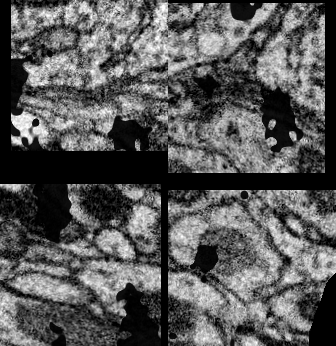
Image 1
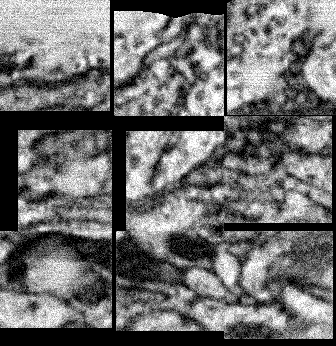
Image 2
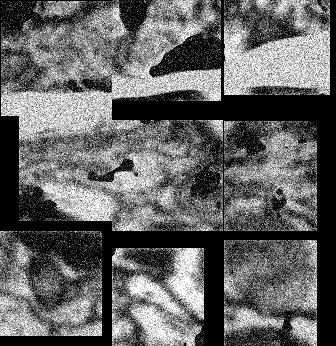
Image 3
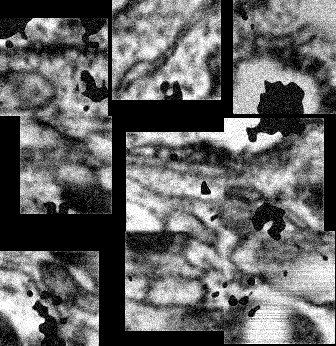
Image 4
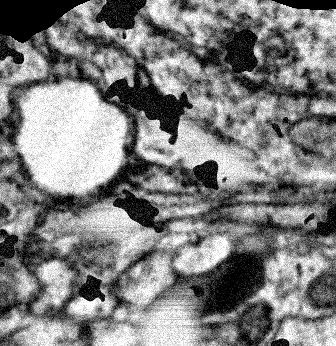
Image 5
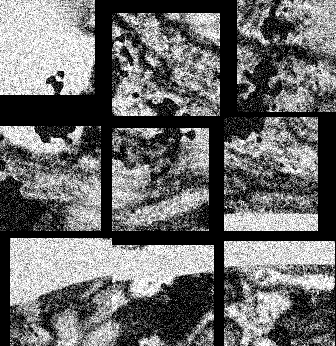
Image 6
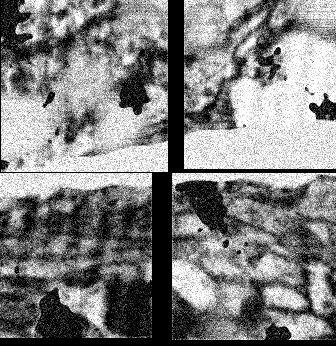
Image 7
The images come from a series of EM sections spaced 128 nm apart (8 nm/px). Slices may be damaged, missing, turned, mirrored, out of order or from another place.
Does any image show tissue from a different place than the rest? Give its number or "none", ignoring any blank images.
none

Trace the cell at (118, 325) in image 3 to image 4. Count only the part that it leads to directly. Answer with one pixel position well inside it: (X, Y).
(169, 292)

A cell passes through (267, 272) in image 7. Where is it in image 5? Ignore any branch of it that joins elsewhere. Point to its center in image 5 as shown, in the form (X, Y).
(148, 278)

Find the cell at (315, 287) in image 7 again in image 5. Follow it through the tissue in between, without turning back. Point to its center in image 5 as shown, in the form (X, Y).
(55, 275)

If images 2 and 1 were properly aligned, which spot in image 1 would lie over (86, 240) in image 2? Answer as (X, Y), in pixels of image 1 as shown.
(20, 204)

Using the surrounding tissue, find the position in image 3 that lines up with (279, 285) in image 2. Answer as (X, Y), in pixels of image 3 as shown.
(239, 272)

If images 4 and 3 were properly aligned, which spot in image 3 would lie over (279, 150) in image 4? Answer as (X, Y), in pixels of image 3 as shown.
(238, 154)

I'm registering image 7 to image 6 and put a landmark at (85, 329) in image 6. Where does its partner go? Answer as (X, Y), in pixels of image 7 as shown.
(282, 276)

